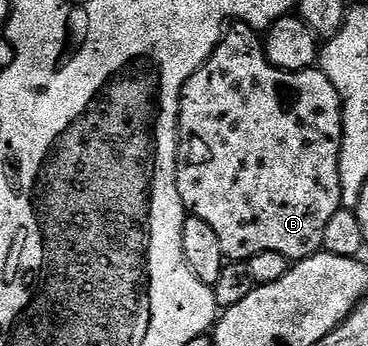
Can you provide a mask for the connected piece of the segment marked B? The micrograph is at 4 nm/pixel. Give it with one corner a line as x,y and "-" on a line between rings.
239,20
226,27
219,39
217,48
209,56
209,60
183,86
183,95
179,97
179,155
175,161
177,176
177,192
181,192
184,211
190,217
205,220
209,228
221,240
221,252
224,259
233,262
246,262
257,256
257,252
281,252
289,260
310,258
312,254
323,250
325,228
333,212
341,209
341,172
339,157
341,156
341,136
343,135
343,102
339,99
337,88
318,68
289,72
269,64
267,54
263,50
260,35
254,26

